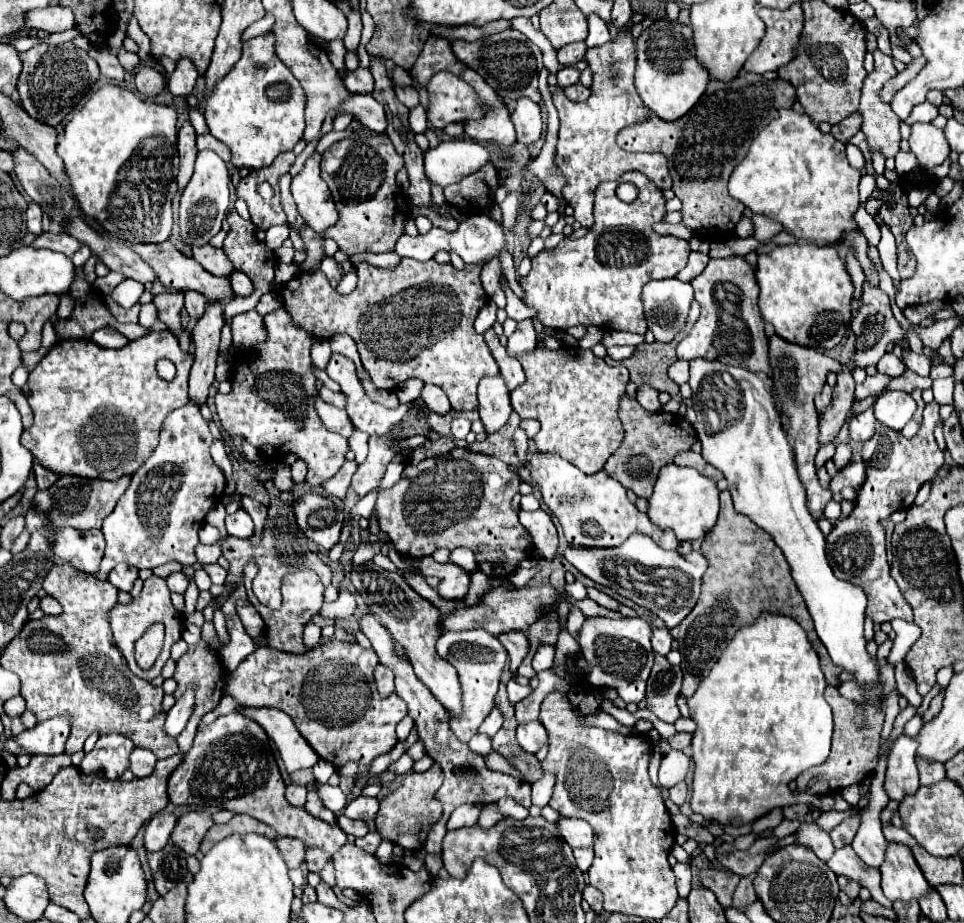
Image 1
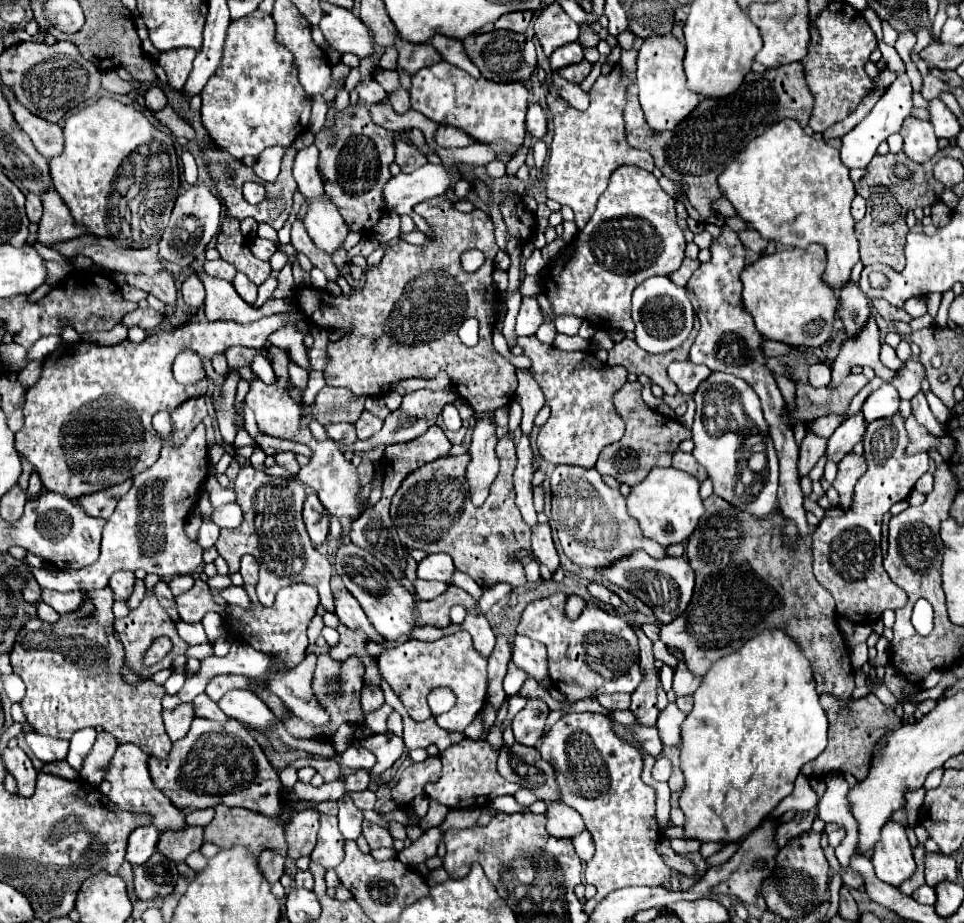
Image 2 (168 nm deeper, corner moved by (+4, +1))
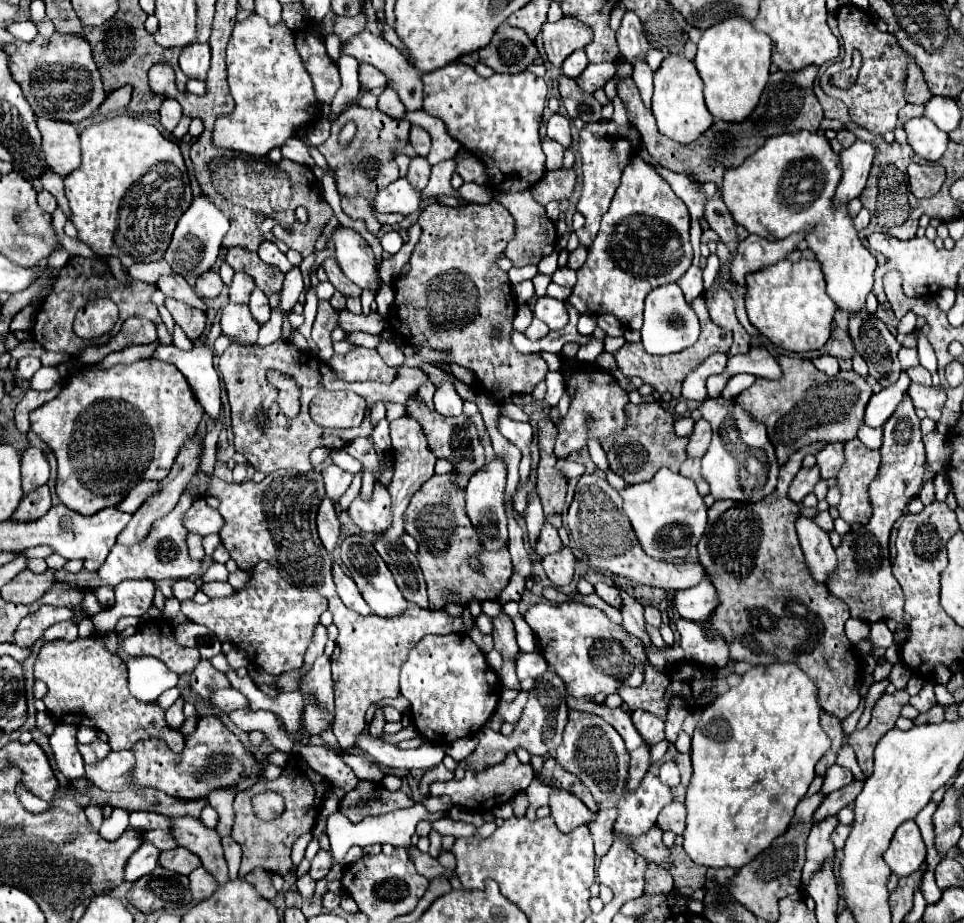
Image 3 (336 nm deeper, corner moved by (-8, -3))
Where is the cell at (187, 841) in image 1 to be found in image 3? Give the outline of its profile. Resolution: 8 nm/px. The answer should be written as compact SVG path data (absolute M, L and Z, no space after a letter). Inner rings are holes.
M177 847L173 851L165 851L159 855L159 863L169 869L175 871L179 875L189 875L191 871L195 871L197 867L201 867L201 861L197 855L193 855L189 849Z

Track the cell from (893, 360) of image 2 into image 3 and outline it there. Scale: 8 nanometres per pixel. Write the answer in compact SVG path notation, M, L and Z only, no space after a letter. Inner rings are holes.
M919 365L919 367L913 367L913 369L909 369L907 373L909 373L909 377L911 377L913 383L931 387L931 373L929 373L925 367L921 367L921 365Z

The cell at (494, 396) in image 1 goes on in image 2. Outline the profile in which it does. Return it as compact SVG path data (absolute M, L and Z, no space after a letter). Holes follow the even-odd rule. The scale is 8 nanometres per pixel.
M479 417L473 427L471 441L471 465L467 467L467 481L471 485L471 501L475 505L483 505L487 499L489 487L497 477L499 459L495 455L495 423L491 417Z

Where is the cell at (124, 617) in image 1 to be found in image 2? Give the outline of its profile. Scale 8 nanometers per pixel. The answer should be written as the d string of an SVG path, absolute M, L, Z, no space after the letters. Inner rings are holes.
M147 591L147 593L145 593L145 599L141 601L141 605L139 605L137 609L131 609L127 617L115 619L115 633L117 633L117 639L119 639L119 641L123 643L123 647L125 647L125 665L127 665L133 673L139 673L139 677L145 677L145 679L151 677L153 673L161 671L161 669L169 669L169 667L171 667L171 661L173 661L177 655L183 655L185 649L189 647L189 645L177 635L175 621L173 621L173 619L167 615L167 611L161 607L155 591ZM161 635L165 635L165 637L171 639L171 643L173 643L171 653L167 653L157 665L153 665L153 667L143 667L141 659L143 659L145 649L153 643L155 637L161 637Z

